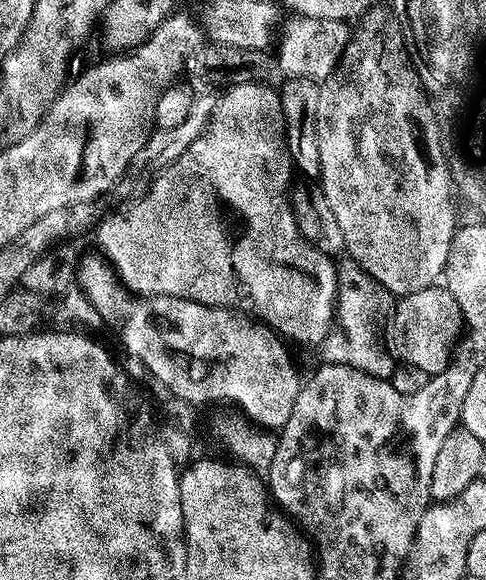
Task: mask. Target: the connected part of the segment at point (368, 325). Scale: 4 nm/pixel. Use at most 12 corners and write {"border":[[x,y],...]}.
{"border":[[350,259],[337,265],[346,364],[390,378],[381,330],[393,294]]}

